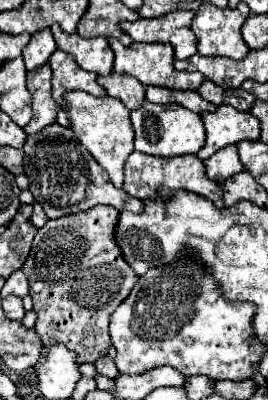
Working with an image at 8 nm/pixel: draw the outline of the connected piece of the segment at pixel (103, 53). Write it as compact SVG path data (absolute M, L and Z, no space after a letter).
M58 25L50 27L52 35L56 39L58 49L64 53L70 53L82 69L92 71L96 75L110 75L114 65L114 53L110 51L110 45L104 37L94 39L82 39L78 33L66 35Z

